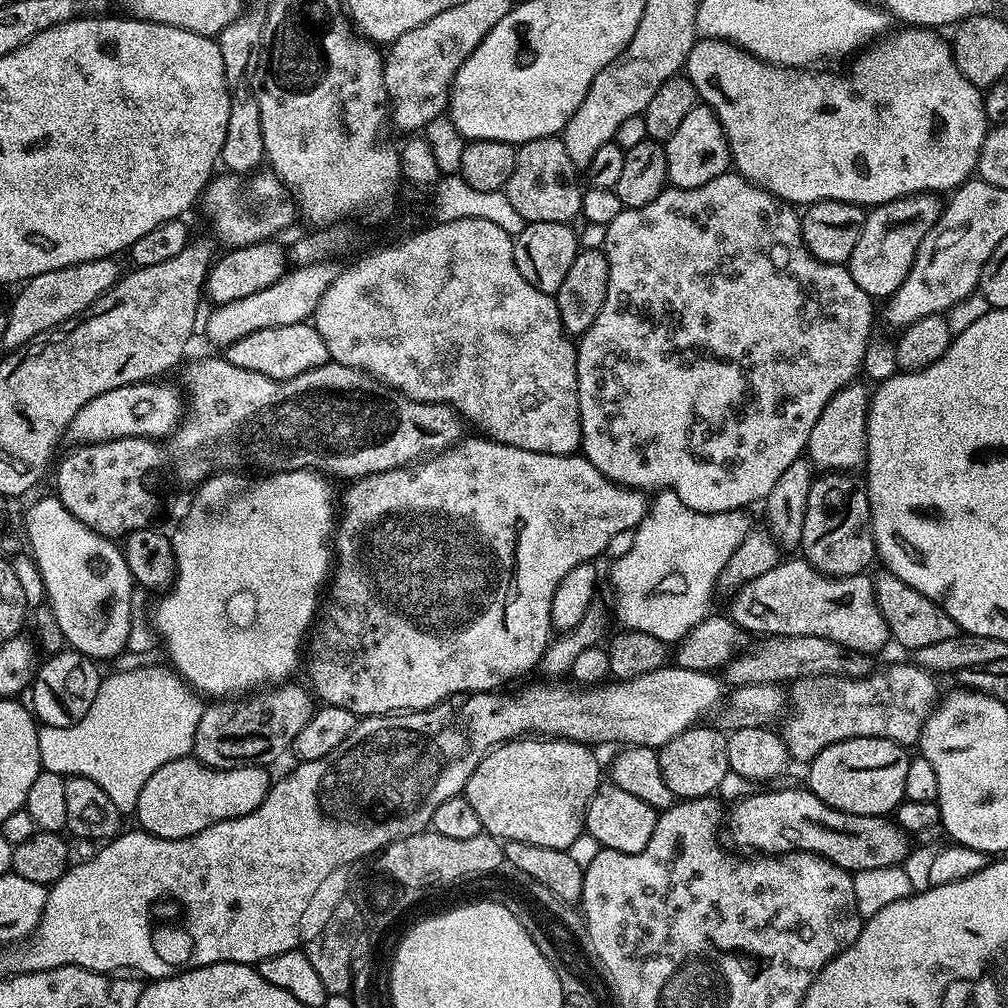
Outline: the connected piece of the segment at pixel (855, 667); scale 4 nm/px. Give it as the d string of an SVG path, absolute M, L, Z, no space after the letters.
M774 636L765 641L754 652L745 651L728 664L726 675L732 686L780 684L784 680L795 682L805 676L844 676L846 679L858 680L874 672L872 656L838 646L821 636Z

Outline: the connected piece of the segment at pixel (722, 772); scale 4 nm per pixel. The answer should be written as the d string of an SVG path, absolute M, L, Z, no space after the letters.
M704 727L687 728L682 734L678 734L678 738L670 738L670 742L666 742L658 750L662 776L666 778L666 786L670 786L673 797L682 800L697 800L700 796L711 796L719 789L722 778L726 778L726 774L729 772L727 760L728 736L719 727Z

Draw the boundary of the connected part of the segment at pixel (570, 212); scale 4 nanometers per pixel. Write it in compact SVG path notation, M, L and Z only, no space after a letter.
M559 135L538 138L519 145L514 158L514 171L502 191L515 210L518 210L518 214L530 224L567 224L580 216L582 180L576 164L570 162L570 154L566 154L566 146Z

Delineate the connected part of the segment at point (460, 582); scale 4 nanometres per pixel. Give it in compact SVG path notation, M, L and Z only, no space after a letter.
M464 438L464 439L461 439L461 440L460 440L460 441L459 441L459 442L457 442L457 443L455 443L455 444L453 444L453 445L452 445L452 447L451 447L451 448L445 448L445 449L444 449L444 451L443 451L443 452L437 452L437 453L435 453L435 454L433 454L433 455L431 455L431 456L429 456L429 457L427 457L427 459L425 459L425 460L424 460L424 461L423 461L423 462L417 462L417 463L415 463L415 464L410 464L410 465L408 465L408 467L406 467L406 468L395 468L395 469L394 469L394 470L386 470L386 471L385 471L385 472L379 472L379 473L378 473L378 474L374 474L374 475L373 475L373 476L362 476L362 477L359 477L359 479L357 479L357 480L356 480L356 481L355 481L355 482L354 482L354 483L351 483L351 484L354 484L354 485L352 485L352 486L351 486L351 487L350 487L350 488L349 488L349 490L348 490L348 513L346 513L346 514L345 514L345 516L344 516L344 513L343 513L343 516L342 516L342 519L341 519L341 520L340 520L340 521L339 521L339 524L338 524L338 533L337 533L337 534L336 534L336 535L335 535L335 538L334 538L334 546L335 546L335 549L336 549L336 567L335 567L335 570L334 570L334 580L335 580L335 576L336 576L336 582L335 582L335 583L334 583L334 584L333 584L333 586L332 586L332 583L331 583L331 586L330 586L330 589L329 589L329 592L328 592L328 594L331 594L331 596L330 596L330 600L331 600L331 601L330 601L330 602L329 602L329 603L328 603L328 604L327 604L327 602L326 602L326 603L325 603L325 604L324 604L324 605L323 605L323 608L322 608L322 613L321 613L321 616L320 616L320 617L319 617L319 620L318 620L318 621L317 621L317 624L316 624L316 625L315 625L315 627L313 627L313 628L312 628L312 629L311 629L311 632L310 632L310 639L309 639L309 640L308 640L308 641L307 641L307 644L306 644L306 668L307 668L307 664L308 664L308 676L309 676L309 678L310 678L310 679L312 679L312 684L311 684L311 683L310 683L310 688L311 688L311 691L312 691L312 692L313 692L313 693L315 693L315 695L316 695L316 696L317 696L317 697L319 697L319 696L318 696L318 695L320 695L320 696L321 696L321 698L322 698L322 699L324 699L324 700L321 700L321 701L323 701L323 703L324 703L324 704L325 704L325 705L327 705L327 707L329 707L329 708L341 708L341 709L342 709L342 710L350 710L350 711L351 711L351 712L352 712L352 713L354 713L354 715L355 715L355 716L357 716L357 717L358 717L358 718L363 718L363 717L365 717L365 716L386 716L386 715L389 715L389 714L395 714L395 713L398 713L398 712L420 712L420 711L422 711L422 709L424 709L424 708L432 708L432 707L433 707L433 706L435 706L435 704L441 704L441 702L442 702L442 701L443 701L443 700L449 700L449 699L450 699L450 698L451 698L451 697L452 697L452 696L463 696L463 695L465 695L465 694L467 694L467 693L469 693L469 692L491 692L491 691L493 691L493 690L496 690L496 689L499 689L499 688L500 688L500 687L501 687L501 686L504 686L504 685L500 685L500 684L504 684L504 683L506 683L506 682L507 682L507 680L508 680L508 679L510 679L510 678L511 678L511 676L520 676L520 675L522 675L522 674L523 674L523 672L528 672L528 671L530 671L530 670L531 670L531 668L532 668L532 667L534 667L534 666L535 666L535 664L536 664L536 667L537 667L537 665L539 665L539 664L540 664L540 663L541 663L541 661L543 661L543 658L544 658L544 652L545 652L545 651L546 651L546 649L548 649L548 645L549 645L549 643L550 643L550 641L551 641L551 640L552 640L552 639L553 639L553 636L554 636L554 629L553 629L553 626L552 626L552 619L551 619L551 618L550 618L550 606L551 606L551 605L552 605L552 603L553 603L553 602L554 602L554 590L555 590L555 589L556 589L556 587L557 587L557 586L558 586L558 582L562 582L562 578L566 578L566 574L570 574L570 570L574 570L574 566L575 566L575 565L576 565L576 564L587 564L587 563L589 563L589 562L592 562L592 561L595 561L595 560L596 560L596 559L597 559L597 558L596 558L596 557L595 557L595 556L600 556L600 555L602 555L602 554L603 554L603 556L604 556L604 555L605 555L605 553L607 553L607 552L608 552L608 551L609 551L609 544L610 544L610 542L611 542L611 538L613 538L613 536L614 536L614 534L617 534L617 533L619 533L619 532L620 532L620 531L622 531L622 530L630 530L630 529L631 529L631 528L634 528L634 529L635 529L635 528L637 528L637 527L638 527L638 526L639 526L639 525L640 525L640 524L641 524L641 523L642 523L642 522L643 522L643 520L644 520L644 518L645 518L645 516L647 516L647 514L648 514L648 510L649 510L649 507L650 507L650 500L649 500L649 497L647 497L647 498L646 498L646 497L644 497L644 496L647 496L647 495L645 495L645 493L644 493L644 492L643 492L643 491L640 491L640 490L637 490L637 489L635 489L635 488L625 488L625 487L624 487L624 485L623 485L623 484L615 484L615 482L614 482L614 481L613 481L613 480L611 480L611 479L610 479L610 478L606 478L606 477L605 477L605 476L603 476L603 475L602 475L602 473L600 473L600 472L599 472L599 471L598 471L598 470L597 470L597 469L596 469L596 468L595 468L595 466L594 466L594 465L592 465L592 464L591 464L591 463L590 463L590 461L588 461L588 460L587 460L587 459L586 459L586 457L585 457L585 456L583 456L583 455L582 455L582 454L573 454L573 455L570 455L570 456L559 456L559 455L558 455L558 454L542 454L542 453L541 453L541 452L535 452L535 451L534 451L534 450L522 450L522 449L521 449L521 448L519 448L519 447L518 447L518 446L510 446L510 445L509 445L509 444L500 444L500 443L499 443L499 442L498 442L498 441L496 441L496 440L489 440L489 439L487 439L487 438L479 438L479 439L480 439L480 440L468 440L468 439L469 439L469 438Z

